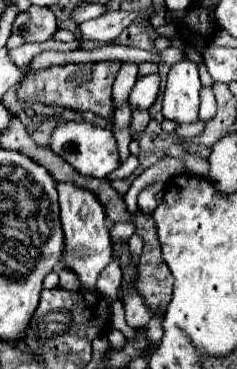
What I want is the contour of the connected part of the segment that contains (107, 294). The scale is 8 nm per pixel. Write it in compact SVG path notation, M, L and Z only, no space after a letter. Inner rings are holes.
M112 258L112 262L108 264L108 268L104 268L104 272L98 278L98 286L96 290L100 294L104 294L104 298L108 300L118 300L118 288L120 288L120 280L122 280L122 270L120 264L116 262L116 258Z

